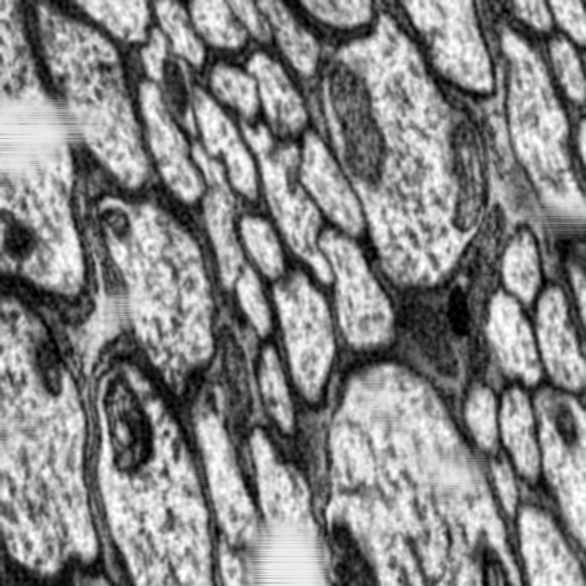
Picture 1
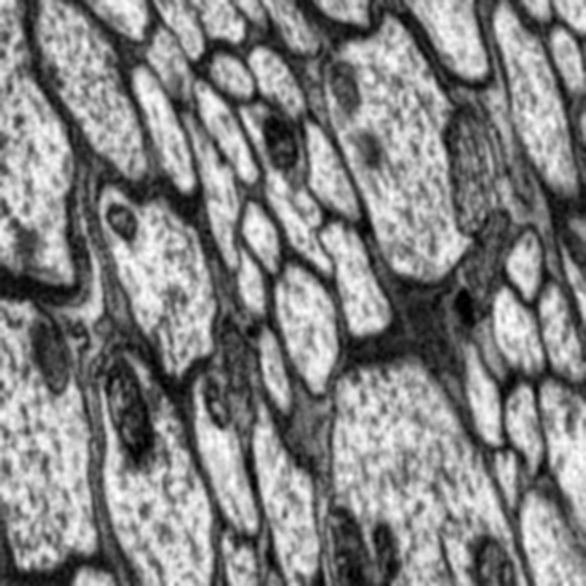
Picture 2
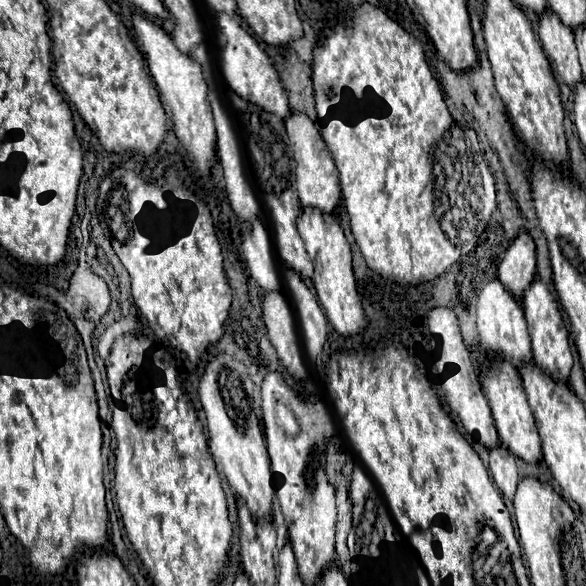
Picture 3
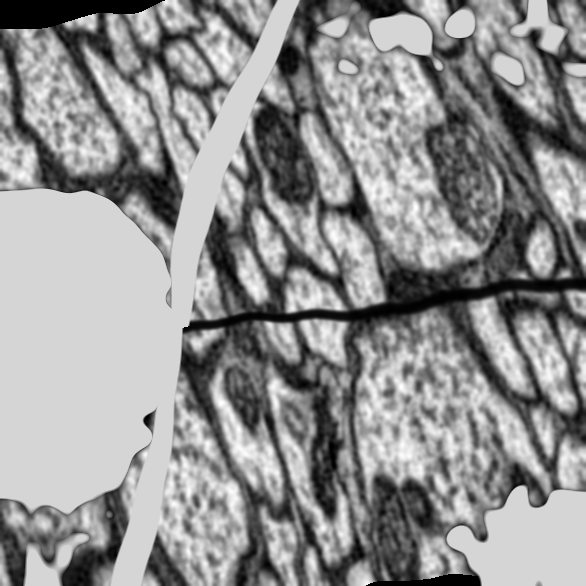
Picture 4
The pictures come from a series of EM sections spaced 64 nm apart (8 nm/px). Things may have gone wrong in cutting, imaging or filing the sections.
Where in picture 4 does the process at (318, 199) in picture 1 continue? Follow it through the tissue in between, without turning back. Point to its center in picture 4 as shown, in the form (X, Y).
(336, 184)

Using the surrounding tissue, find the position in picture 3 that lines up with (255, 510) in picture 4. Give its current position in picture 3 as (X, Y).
(235, 507)

